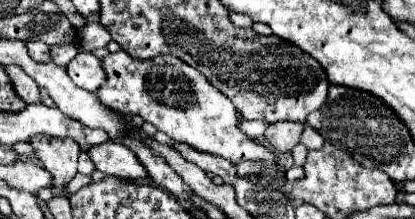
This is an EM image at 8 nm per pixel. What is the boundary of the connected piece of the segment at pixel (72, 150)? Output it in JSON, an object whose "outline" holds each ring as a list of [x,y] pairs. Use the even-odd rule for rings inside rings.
{"outline":[[[34,137],[34,141],[30,143],[34,145],[36,157],[42,161],[44,169],[52,175],[52,195],[66,195],[66,185],[76,175],[76,163],[80,153],[78,145],[74,145],[74,141],[58,141],[46,137]]]}

